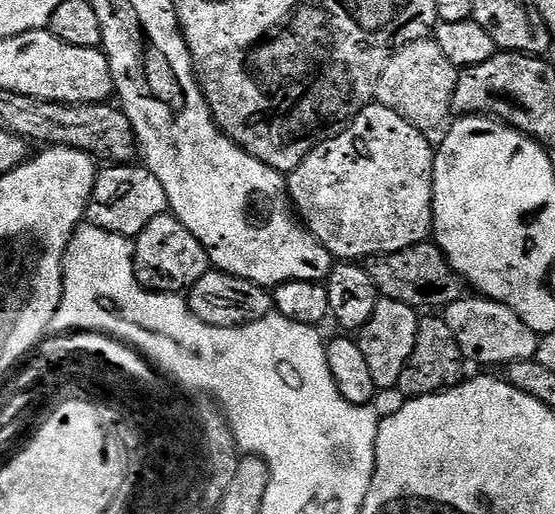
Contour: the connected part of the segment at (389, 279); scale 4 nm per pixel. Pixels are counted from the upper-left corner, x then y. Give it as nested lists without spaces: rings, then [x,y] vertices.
[[[434,242],[414,244],[400,252],[370,257],[366,270],[382,299],[405,302],[416,310],[442,310],[465,292],[461,278],[451,269],[451,263]]]

